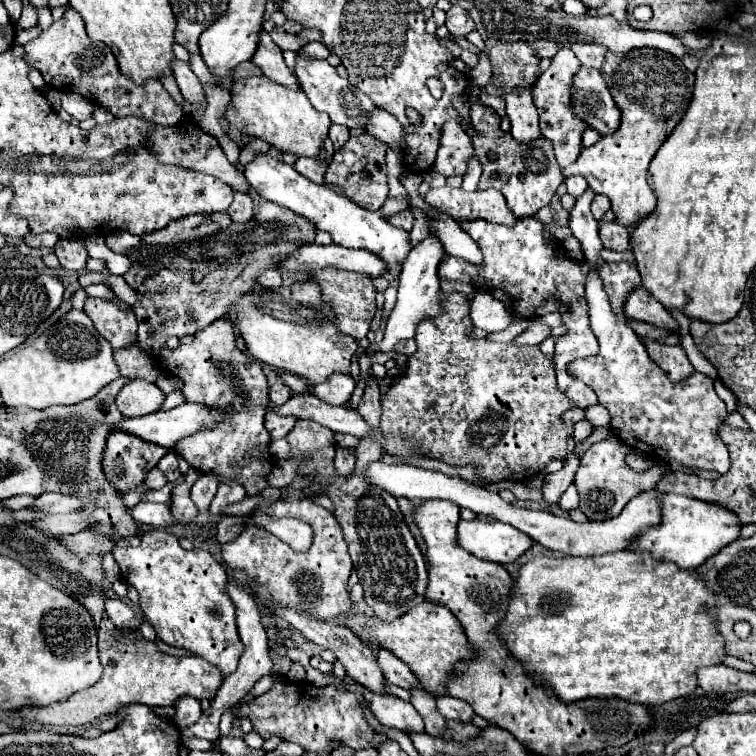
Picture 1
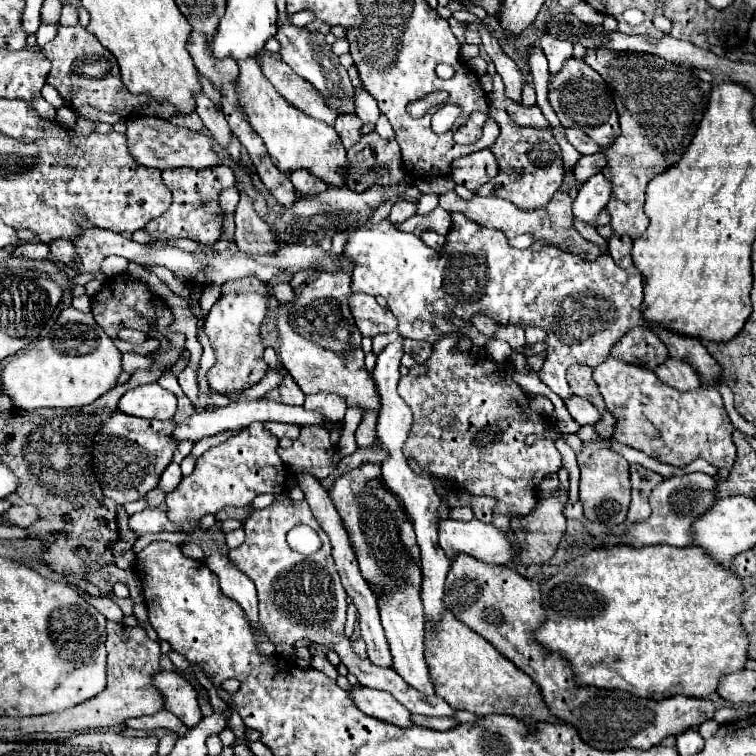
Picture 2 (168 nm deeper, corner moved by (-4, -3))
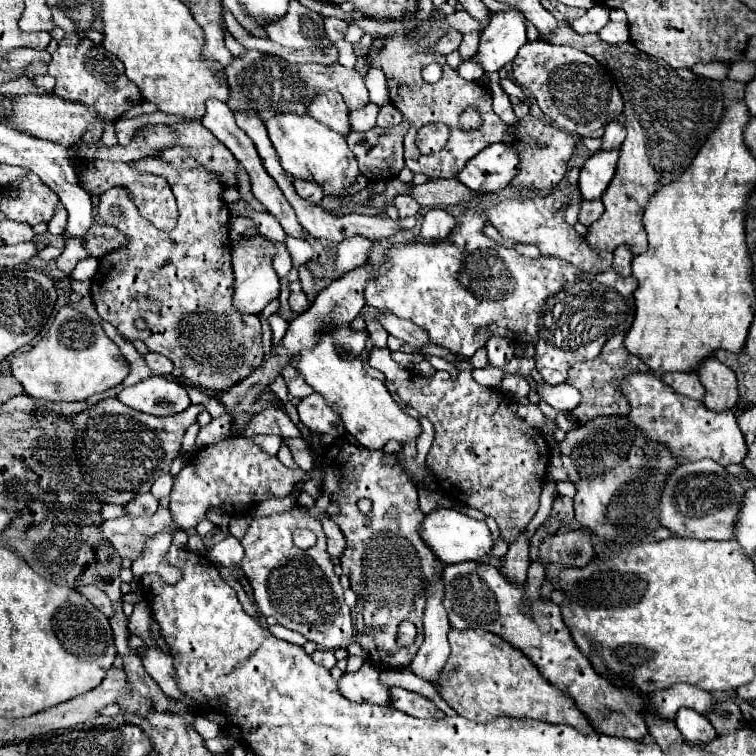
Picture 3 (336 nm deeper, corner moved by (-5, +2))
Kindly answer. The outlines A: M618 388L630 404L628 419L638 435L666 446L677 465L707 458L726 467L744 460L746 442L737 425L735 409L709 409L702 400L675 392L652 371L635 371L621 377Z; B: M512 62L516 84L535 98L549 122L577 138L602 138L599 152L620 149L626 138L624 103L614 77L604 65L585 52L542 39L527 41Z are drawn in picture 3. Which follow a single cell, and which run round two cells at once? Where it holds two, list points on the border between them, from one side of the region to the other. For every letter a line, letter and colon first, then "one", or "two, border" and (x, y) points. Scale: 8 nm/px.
A: one
B: two, border (622, 115), (612, 120), (604, 128), (602, 137)

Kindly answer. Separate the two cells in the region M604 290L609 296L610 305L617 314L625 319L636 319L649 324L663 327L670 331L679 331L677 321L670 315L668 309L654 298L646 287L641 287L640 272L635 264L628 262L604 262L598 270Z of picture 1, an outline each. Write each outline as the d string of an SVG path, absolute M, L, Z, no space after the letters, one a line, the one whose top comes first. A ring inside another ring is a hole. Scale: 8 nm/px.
M604 262L598 270L610 305L617 314L625 317L624 300L631 290L642 285L640 272L635 264L628 262Z
M638 286L631 290L624 300L623 309L625 319L641 320L670 331L679 331L677 321L646 287Z

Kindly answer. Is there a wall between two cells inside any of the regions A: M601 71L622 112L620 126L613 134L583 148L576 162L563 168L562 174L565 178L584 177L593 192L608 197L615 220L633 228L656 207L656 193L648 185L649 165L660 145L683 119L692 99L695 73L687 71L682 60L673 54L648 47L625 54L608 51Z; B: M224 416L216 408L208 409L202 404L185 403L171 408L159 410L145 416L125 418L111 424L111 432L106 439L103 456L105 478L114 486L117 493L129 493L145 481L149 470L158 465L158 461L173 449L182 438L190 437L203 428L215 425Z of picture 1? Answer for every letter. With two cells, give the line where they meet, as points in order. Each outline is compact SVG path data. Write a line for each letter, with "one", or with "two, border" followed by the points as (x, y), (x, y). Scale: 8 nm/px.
A: one
B: two, border (111, 430), (119, 429), (168, 449)

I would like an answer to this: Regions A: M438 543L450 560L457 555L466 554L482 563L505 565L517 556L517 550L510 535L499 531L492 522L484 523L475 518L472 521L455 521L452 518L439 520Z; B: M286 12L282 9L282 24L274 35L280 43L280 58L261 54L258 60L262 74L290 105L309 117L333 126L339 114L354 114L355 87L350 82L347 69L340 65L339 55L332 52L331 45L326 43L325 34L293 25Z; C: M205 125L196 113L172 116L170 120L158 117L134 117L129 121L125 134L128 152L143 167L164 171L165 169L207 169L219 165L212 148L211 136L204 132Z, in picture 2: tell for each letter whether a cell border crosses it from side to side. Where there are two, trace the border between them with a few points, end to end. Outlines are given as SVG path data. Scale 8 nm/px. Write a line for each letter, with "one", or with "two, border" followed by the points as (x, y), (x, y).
A: one
B: two, border (279, 58), (307, 80), (320, 93), (326, 104), (339, 113)
C: two, border (168, 120), (179, 126), (203, 132)

